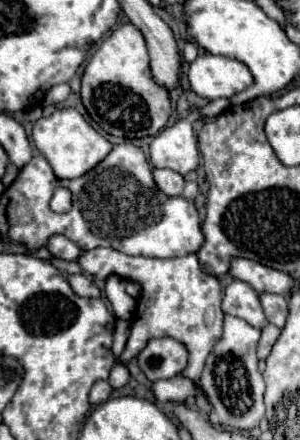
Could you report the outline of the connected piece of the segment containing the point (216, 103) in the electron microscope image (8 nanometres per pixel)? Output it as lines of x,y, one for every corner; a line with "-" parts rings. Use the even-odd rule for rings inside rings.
220,98
208,102
206,106
201,109
201,113
204,117
216,117
223,111
230,108
230,101
226,98

